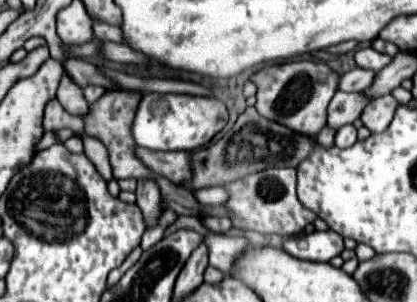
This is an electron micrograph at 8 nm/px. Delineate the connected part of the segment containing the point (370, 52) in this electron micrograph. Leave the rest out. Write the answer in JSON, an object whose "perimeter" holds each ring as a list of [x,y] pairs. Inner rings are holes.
{"perimeter":[[[364,47],[364,49],[358,49],[356,55],[354,55],[354,61],[358,67],[364,67],[364,69],[372,69],[372,71],[380,71],[382,67],[386,67],[392,57],[372,49],[372,47]]]}

